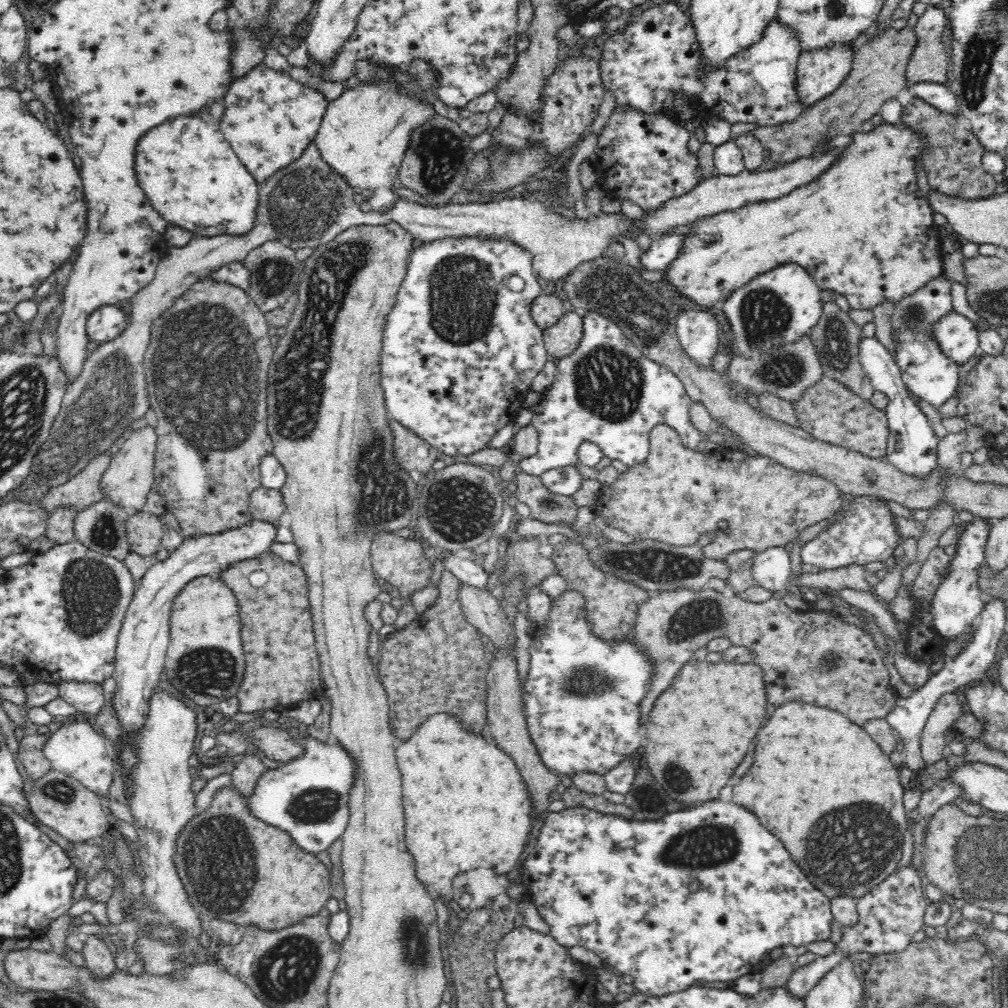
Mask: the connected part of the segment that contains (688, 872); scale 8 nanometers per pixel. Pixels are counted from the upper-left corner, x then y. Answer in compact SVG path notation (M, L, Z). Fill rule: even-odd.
M708 800L704 804L700 804L698 808L690 808L690 810L680 810L680 812L672 812L662 815L657 819L650 819L647 821L639 821L636 819L626 820L620 815L614 814L603 814L600 811L586 808L584 806L575 806L575 807L566 807L560 812L550 812L547 814L544 819L544 823L539 830L537 836L537 842L532 848L532 852L528 854L526 861L524 862L524 867L528 871L528 876L530 881L526 882L528 886L527 889L527 900L536 907L536 910L540 913L540 916L544 918L544 921L550 925L550 934L564 947L571 946L582 946L590 952L594 952L596 956L600 956L602 960L606 961L608 964L611 964L622 974L628 974L632 976L632 984L629 986L629 991L635 994L644 994L645 996L666 996L666 994L672 994L673 992L678 992L681 990L686 990L689 986L692 986L696 980L705 980L705 981L720 981L720 982L732 982L744 974L748 974L754 970L761 968L765 962L762 959L762 956L768 954L772 949L777 947L782 947L785 945L793 946L806 946L810 943L816 942L818 940L829 940L831 934L831 923L833 916L831 915L831 906L830 899L826 896L826 893L820 889L820 887L814 886L807 878L806 875L802 872L801 868L798 867L797 863L794 863L794 859L791 857L791 854L788 852L788 849L774 836L770 834L764 826L760 826L758 818L744 810L742 806L736 806L732 802L720 802L720 800Z

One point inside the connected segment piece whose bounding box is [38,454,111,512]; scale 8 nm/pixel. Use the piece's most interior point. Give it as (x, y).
(83, 490)

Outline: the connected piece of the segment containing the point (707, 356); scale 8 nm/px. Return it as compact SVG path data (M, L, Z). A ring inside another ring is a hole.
M700 308L682 310L677 314L677 337L696 363L712 365L712 358L718 352L721 318L718 311Z

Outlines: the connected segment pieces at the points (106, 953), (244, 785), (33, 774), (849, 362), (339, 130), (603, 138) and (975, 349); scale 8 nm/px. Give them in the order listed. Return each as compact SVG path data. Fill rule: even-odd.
M93 934L85 936L82 941L82 956L86 967L94 973L94 977L109 975L116 967L106 941Z
M246 754L244 758L234 761L235 767L231 774L231 784L248 797L254 794L258 780L267 771L264 762L256 754Z
M41 729L39 734L25 733L18 740L18 759L24 766L31 780L44 776L50 769L51 763L42 754L43 742L50 738L47 729Z
M835 301L822 303L820 318L811 328L810 336L820 357L825 376L846 386L846 389L850 390L854 396L862 400L870 400L875 391L862 370L857 351L862 327L849 317L848 312L841 312Z
M380 70L377 75L378 78L372 78L370 82L359 81L356 86L344 89L336 100L328 102L315 136L316 147L321 151L324 161L330 164L349 184L358 186L360 190L376 190L382 186L392 189L397 184L401 160L410 147L412 134L437 116L432 102L426 96L422 96L422 92L418 96L402 92L406 84L398 82L386 70Z
M616 107L604 130L598 136L598 145L593 151L593 162L598 170L598 182L602 186L605 196L630 200L638 204L642 210L655 209L662 201L681 195L703 180L698 175L698 162L695 154L688 150L691 135L686 128L677 126L672 120L662 115L646 116L641 113L632 113Z
M958 312L946 314L934 326L934 337L944 349L944 353L950 355L959 365L968 362L979 353L978 326Z

